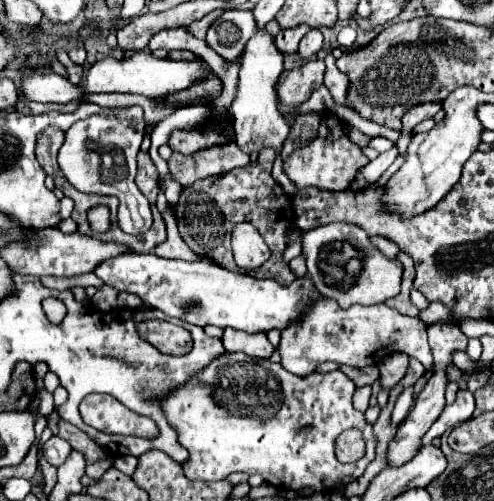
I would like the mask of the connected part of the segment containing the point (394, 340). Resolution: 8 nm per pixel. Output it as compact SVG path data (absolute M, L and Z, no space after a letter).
M320 296L320 300L316 300L316 304L312 304L312 308L308 308L308 312L300 316L300 320L296 320L296 324L288 324L288 328L284 328L278 344L282 366L296 376L308 376L316 370L318 364L328 360L364 368L368 366L368 358L384 348L390 352L404 352L408 356L414 356L426 366L426 370L432 368L426 324L420 318L396 312L396 308L390 308L384 302L374 306L354 304L352 308L342 310L336 300Z

